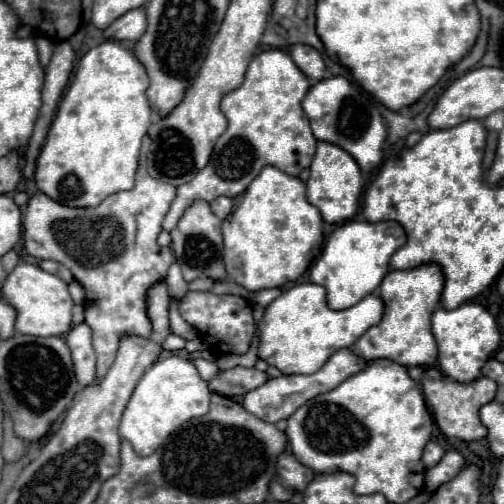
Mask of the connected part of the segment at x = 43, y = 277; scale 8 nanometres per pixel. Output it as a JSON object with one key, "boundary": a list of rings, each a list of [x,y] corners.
{"boundary":[[[19,263],[3,283],[3,299],[17,309],[15,331],[35,337],[65,335],[71,329],[71,309],[73,301],[67,291],[67,283],[57,275],[51,275],[37,265]]]}

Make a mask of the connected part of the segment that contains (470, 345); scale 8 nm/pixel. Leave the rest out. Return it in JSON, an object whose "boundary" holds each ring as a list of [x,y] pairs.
{"boundary":[[[463,303],[453,311],[439,307],[431,317],[431,331],[439,347],[439,367],[457,383],[475,381],[481,375],[483,363],[493,357],[501,343],[501,329],[497,325],[497,319],[479,303]]]}

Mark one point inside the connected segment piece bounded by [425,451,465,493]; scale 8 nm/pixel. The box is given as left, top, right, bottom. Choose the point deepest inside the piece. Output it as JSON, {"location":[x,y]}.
{"location":[450,465]}

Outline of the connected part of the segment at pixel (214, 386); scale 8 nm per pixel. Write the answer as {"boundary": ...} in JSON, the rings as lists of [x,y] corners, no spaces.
{"boundary":[[[233,367],[233,369],[227,369],[227,371],[219,371],[209,381],[209,389],[213,393],[219,393],[219,395],[225,395],[225,397],[237,397],[237,395],[245,395],[245,393],[261,387],[267,379],[269,377],[263,371]]]}

